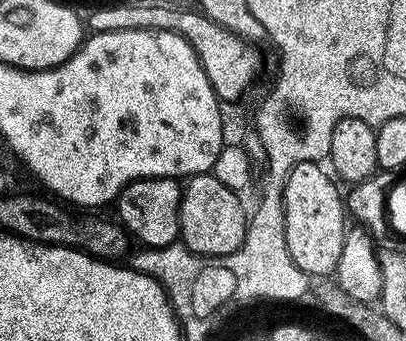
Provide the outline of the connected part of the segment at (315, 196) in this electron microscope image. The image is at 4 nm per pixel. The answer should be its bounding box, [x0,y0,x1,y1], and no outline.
[284,161,348,278]

